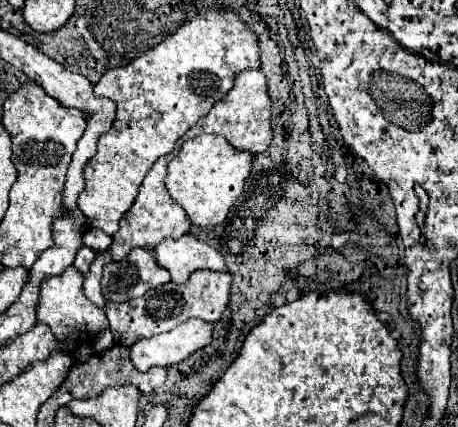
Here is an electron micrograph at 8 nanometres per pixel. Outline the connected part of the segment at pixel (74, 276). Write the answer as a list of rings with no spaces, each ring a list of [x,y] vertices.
[[[71,265],[65,269],[59,277],[47,277],[41,285],[41,297],[39,297],[39,309],[37,309],[37,321],[47,323],[57,337],[57,341],[65,339],[83,339],[83,341],[95,341],[99,333],[109,329],[109,321],[105,317],[105,311],[99,309],[95,303],[91,303],[83,293],[83,281],[85,277]]]

